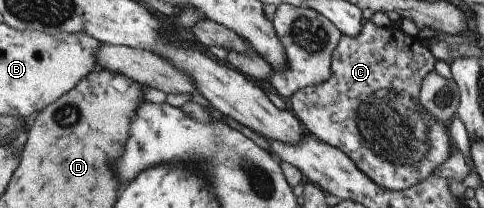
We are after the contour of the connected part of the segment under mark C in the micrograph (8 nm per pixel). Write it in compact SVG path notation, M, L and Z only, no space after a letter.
M365 21L358 37L342 34L338 47L332 53L332 75L322 85L300 88L290 96L290 109L308 134L343 151L360 171L364 171L382 189L405 190L422 183L432 176L434 169L448 161L454 151L449 126L436 125L432 117L420 105L420 90L424 77L435 71L436 59L430 49L417 37L400 28L376 27Z

